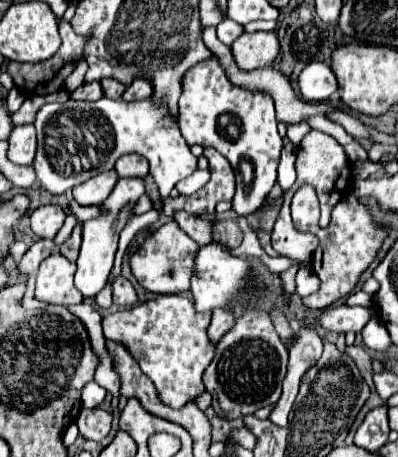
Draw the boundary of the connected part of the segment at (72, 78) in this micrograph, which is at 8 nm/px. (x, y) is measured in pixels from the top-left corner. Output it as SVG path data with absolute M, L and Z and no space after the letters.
M85 60L80 61L72 74L65 80L64 87L66 87L66 90L72 92L78 86L84 84L84 77L87 70L87 62Z

